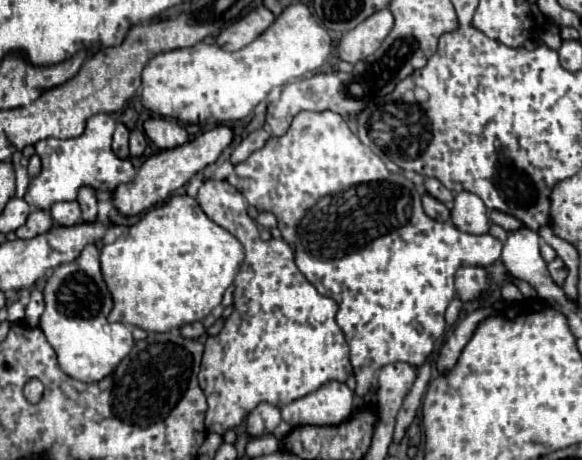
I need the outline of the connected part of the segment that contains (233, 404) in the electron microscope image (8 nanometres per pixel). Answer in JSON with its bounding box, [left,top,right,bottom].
[197,180,353,434]

